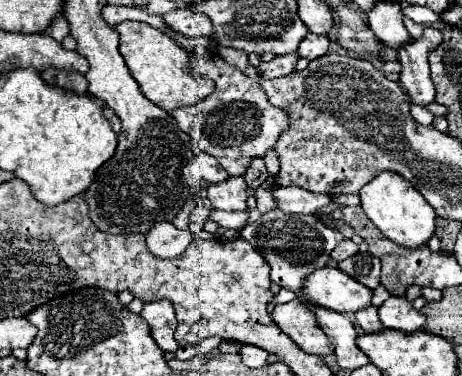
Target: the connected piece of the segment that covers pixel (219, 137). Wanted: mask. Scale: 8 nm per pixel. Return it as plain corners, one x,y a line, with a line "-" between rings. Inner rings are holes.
192,55
192,75
214,81
214,91
192,107
172,111
178,127
190,135
194,153
208,153
228,171
228,175
244,175
254,157
264,157
274,149
278,137
290,127
290,119
282,109
268,103
264,89
244,75
238,67
226,63
218,55

